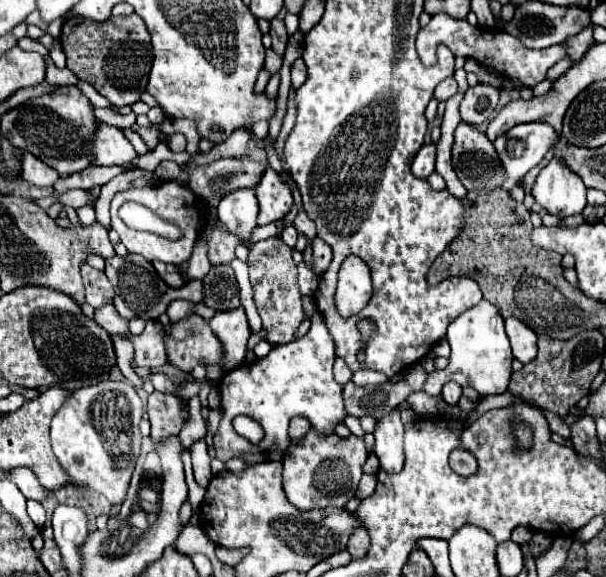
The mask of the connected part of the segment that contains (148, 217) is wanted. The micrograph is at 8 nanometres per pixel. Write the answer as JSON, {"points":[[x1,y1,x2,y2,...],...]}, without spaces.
{"points":[[126,202,120,208,120,218,130,228,154,232,154,234,170,238,170,240,178,240,182,236,182,232,175,224,163,220,158,214,154,214,150,208,146,208,144,204,138,204,138,202]]}

